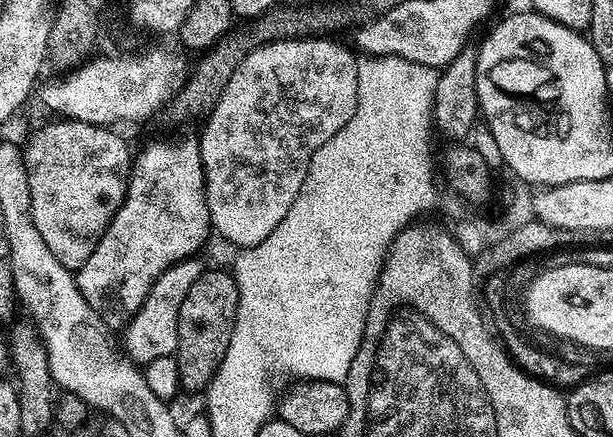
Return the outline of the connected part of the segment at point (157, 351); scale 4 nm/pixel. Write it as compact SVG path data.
M200 258L184 259L171 265L161 274L159 281L151 285L151 293L143 301L143 305L135 313L130 323L123 328L125 347L123 351L133 363L148 365L159 357L176 356L179 341L179 309L191 290L191 285L198 281L206 270L206 264L200 263Z

